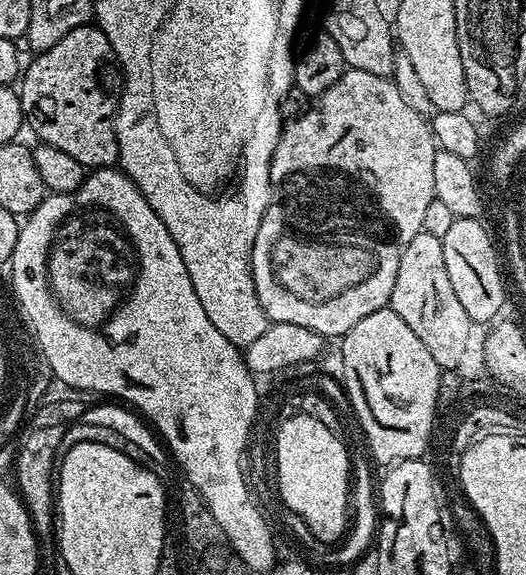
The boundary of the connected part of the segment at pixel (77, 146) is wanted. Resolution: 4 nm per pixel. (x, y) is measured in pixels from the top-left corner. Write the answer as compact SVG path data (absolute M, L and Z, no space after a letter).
M97 25L72 29L68 37L60 37L52 49L37 52L29 62L20 75L25 126L31 127L41 142L56 145L84 168L114 167L118 163L114 114L118 112L120 79L115 68L106 64L115 62L108 37Z

